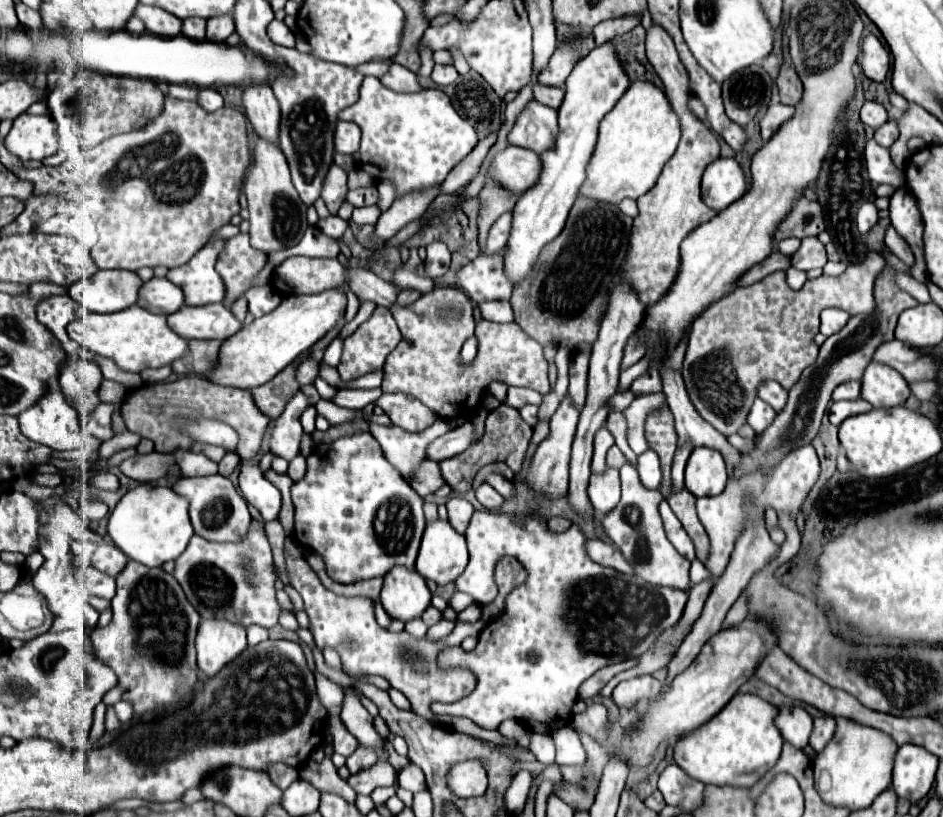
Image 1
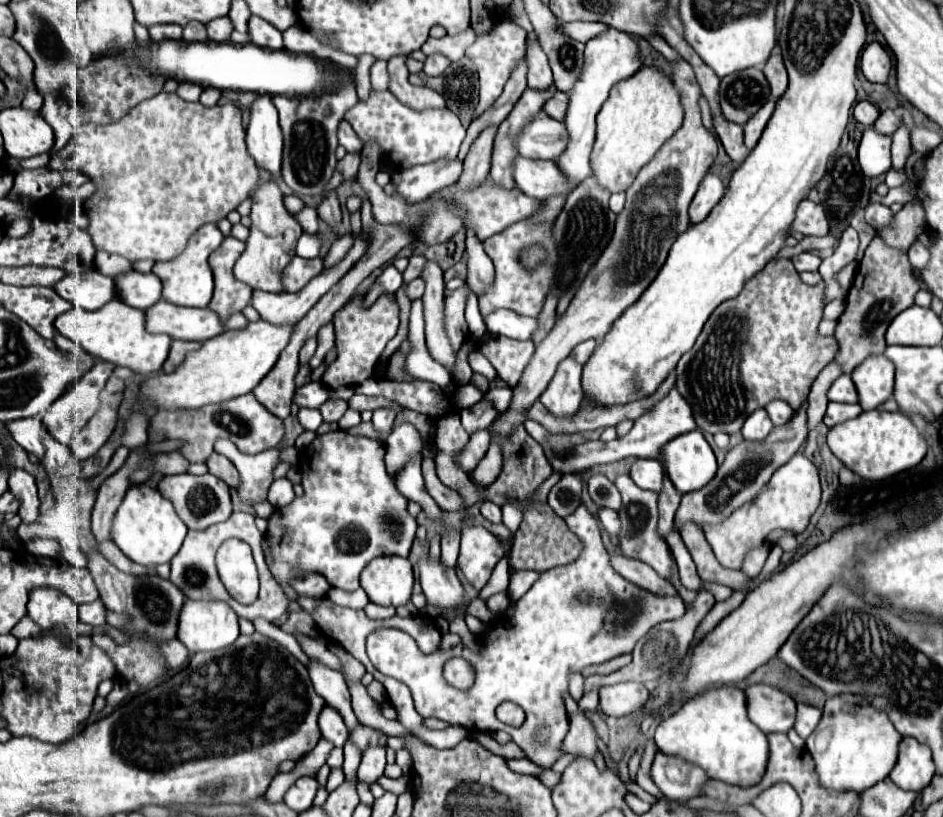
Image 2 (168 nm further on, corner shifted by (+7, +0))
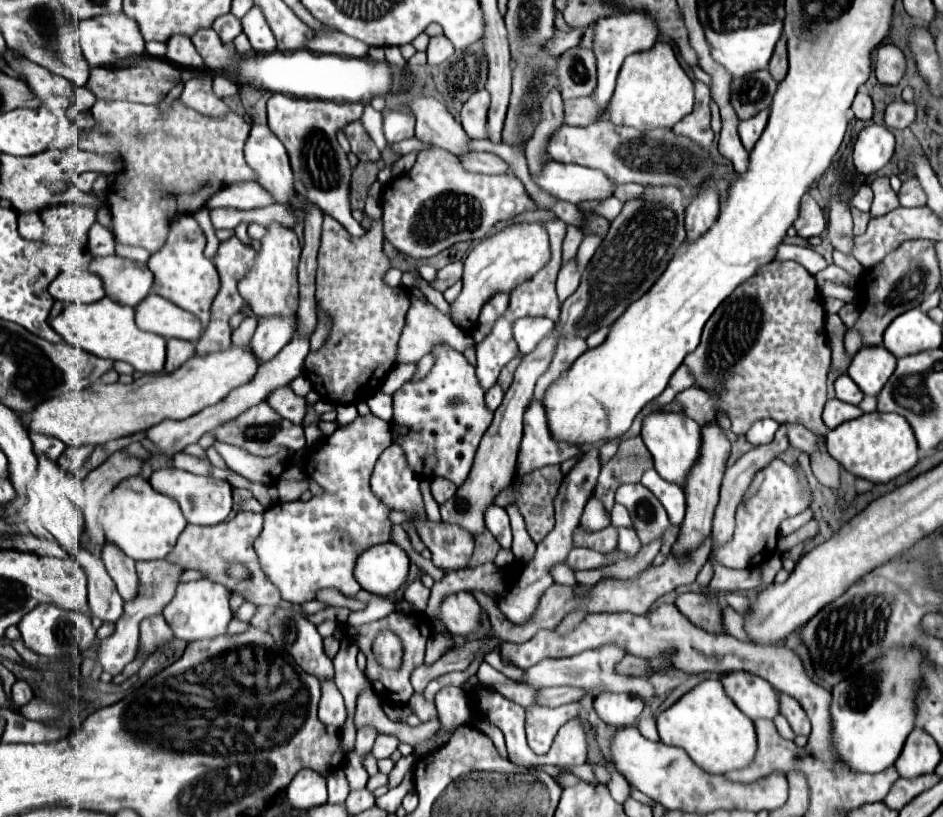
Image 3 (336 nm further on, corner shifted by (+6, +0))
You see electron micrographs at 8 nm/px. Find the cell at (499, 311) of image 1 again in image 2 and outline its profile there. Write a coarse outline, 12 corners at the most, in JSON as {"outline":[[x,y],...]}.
{"outline":[[499,309],[489,332],[533,340],[539,320]]}

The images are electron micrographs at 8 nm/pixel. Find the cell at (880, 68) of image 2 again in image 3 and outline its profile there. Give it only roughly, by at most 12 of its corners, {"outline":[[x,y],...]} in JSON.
{"outline":[[896,46],[874,50],[872,66],[880,84],[898,84],[906,60]]}

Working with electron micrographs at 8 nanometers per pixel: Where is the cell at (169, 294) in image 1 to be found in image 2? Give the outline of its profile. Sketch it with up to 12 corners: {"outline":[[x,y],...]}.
{"outline":[[129,270],[115,276],[119,300],[147,310],[161,300],[153,272]]}

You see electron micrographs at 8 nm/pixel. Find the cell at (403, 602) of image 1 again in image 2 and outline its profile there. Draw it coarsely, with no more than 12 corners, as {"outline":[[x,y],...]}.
{"outline":[[379,556],[361,572],[361,588],[379,606],[411,598],[407,558]]}

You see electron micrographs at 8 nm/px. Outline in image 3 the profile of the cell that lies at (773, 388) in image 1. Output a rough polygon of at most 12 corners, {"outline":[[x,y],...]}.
{"outline":[[784,424],[794,448],[812,452],[824,446],[808,428],[800,424]]}

